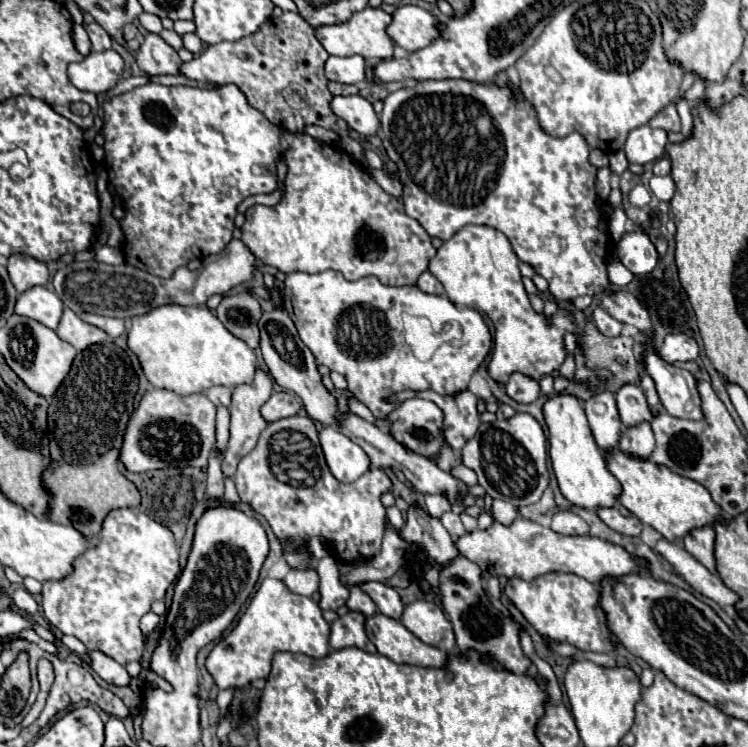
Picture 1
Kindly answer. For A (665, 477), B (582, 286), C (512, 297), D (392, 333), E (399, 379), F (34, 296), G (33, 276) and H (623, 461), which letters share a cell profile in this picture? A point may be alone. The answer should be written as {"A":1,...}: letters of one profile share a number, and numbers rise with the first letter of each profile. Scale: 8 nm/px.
{"A":1,"B":2,"C":3,"D":4,"E":4,"F":5,"G":6,"H":1}

